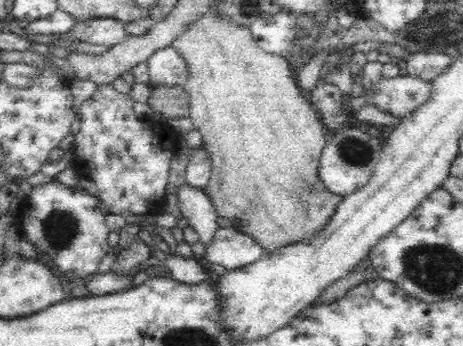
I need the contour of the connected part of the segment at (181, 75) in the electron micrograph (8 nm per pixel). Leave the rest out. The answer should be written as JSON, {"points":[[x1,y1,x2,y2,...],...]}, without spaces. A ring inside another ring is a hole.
{"points":[[174,45,158,47,143,61,153,86,184,85,191,76,188,60]]}

